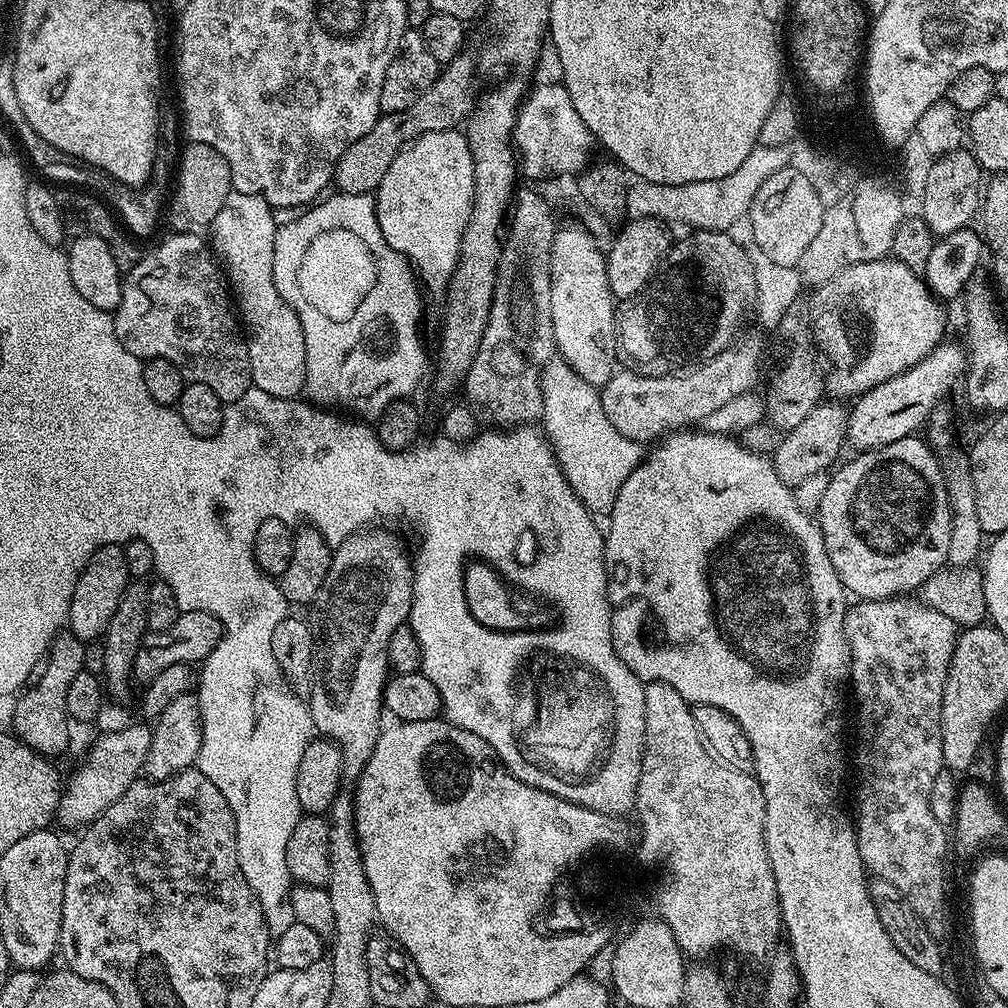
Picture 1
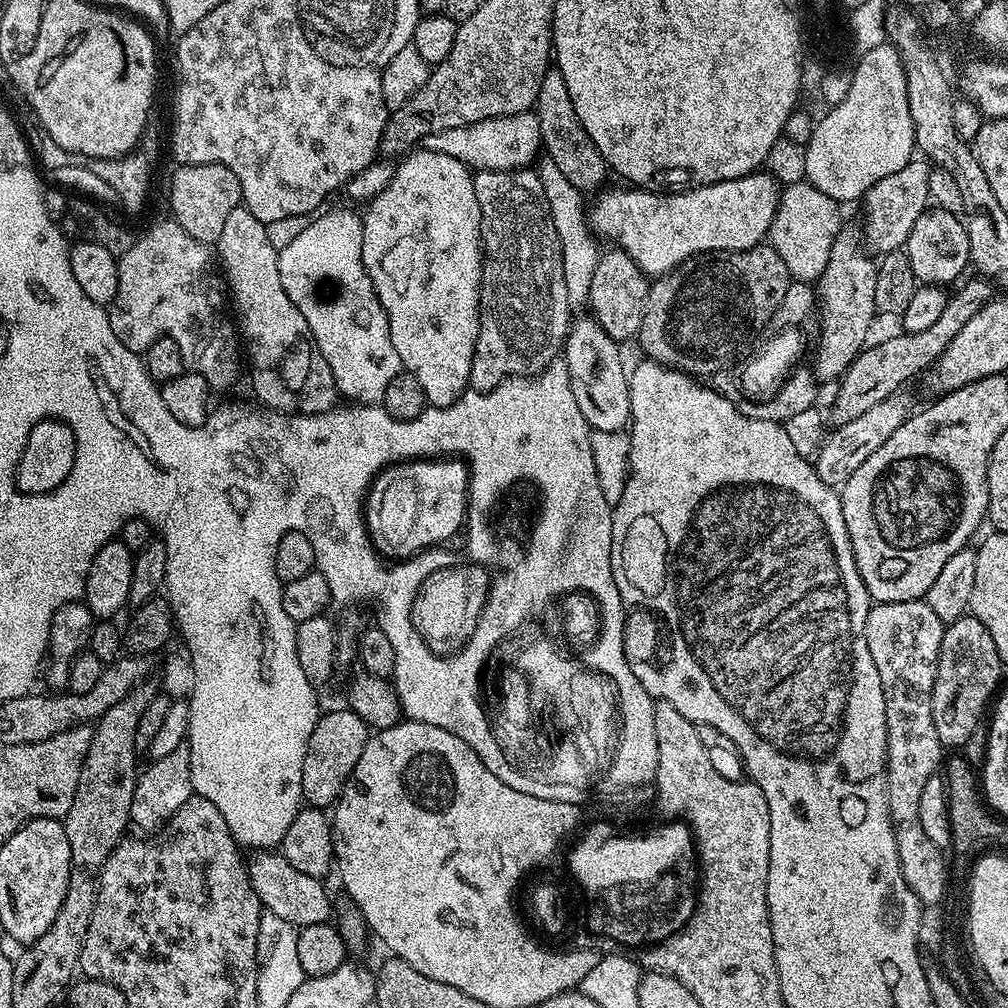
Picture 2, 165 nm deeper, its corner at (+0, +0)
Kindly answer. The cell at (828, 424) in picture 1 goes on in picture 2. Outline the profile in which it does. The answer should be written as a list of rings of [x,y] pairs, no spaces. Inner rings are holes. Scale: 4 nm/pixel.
[[[975,279],[969,284],[961,283],[959,285],[961,288],[957,290],[956,296],[955,292],[949,295],[948,305],[942,310],[938,322],[930,326],[930,330],[892,336],[889,340],[884,340],[881,344],[876,345],[873,343],[858,353],[847,372],[835,385],[835,388],[837,387],[836,412],[840,415],[838,418],[840,424],[861,417],[866,410],[877,405],[878,402],[899,393],[907,380],[914,379],[919,372],[924,372],[927,368],[929,371],[935,365],[946,350],[946,346],[954,342],[954,334],[958,334],[958,330],[962,330],[962,326],[966,326],[966,322],[970,322],[970,318],[974,318],[974,314],[978,314],[978,310],[982,310],[982,306],[993,299],[993,285],[987,279]]]

